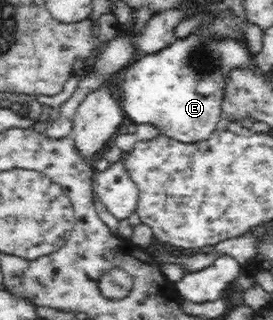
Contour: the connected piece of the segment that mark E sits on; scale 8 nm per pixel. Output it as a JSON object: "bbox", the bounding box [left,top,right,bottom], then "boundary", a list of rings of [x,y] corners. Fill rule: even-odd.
{"bbox":[119,33,255,144],"boundary":[[[191,33],[186,36],[186,38],[180,38],[178,40],[174,40],[170,42],[170,46],[166,46],[163,52],[156,54],[152,57],[145,57],[140,59],[135,59],[131,64],[126,66],[119,76],[120,86],[121,86],[121,101],[119,102],[122,105],[122,109],[124,109],[125,116],[127,119],[130,119],[133,123],[137,125],[145,125],[150,124],[159,132],[160,135],[166,135],[168,138],[175,140],[176,142],[190,144],[190,143],[198,143],[202,140],[208,140],[212,133],[215,131],[217,124],[221,120],[221,88],[223,87],[223,80],[227,75],[227,72],[234,67],[247,67],[248,65],[253,65],[255,62],[255,58],[251,56],[248,48],[245,43],[238,40],[214,40],[214,42],[209,42],[209,40],[205,40],[205,38],[201,38],[199,34]]]}

